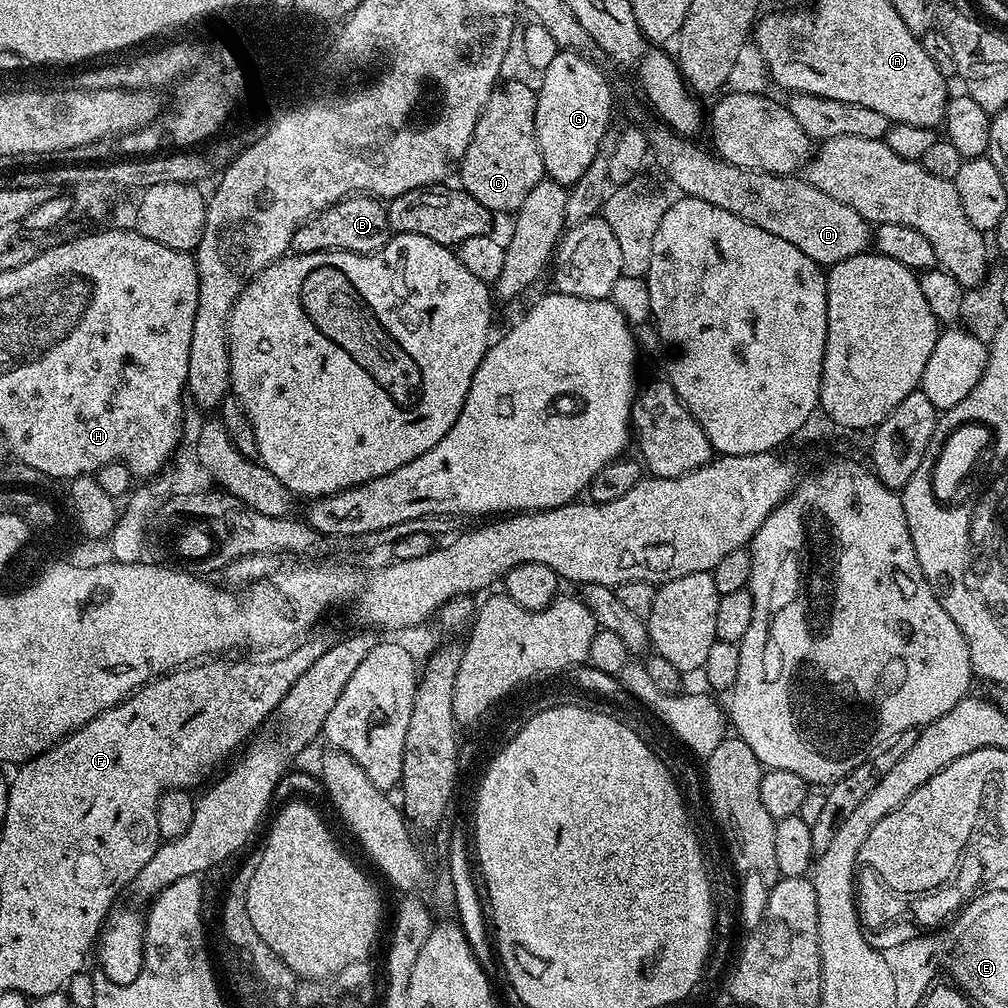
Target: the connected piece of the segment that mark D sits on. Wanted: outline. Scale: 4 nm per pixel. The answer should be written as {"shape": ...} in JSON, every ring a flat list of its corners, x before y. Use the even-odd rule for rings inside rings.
{"shape":[[666,126,649,131,649,147,654,160,669,180,685,196,700,198,737,214,767,233,783,238,821,266,831,266,865,251,872,242,872,228,853,207,825,194,806,178,774,175,734,166,711,151,706,152,689,137]]}

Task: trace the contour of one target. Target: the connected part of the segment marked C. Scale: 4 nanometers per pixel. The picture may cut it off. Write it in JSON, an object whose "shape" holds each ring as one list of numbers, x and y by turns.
{"shape":[[512,80,509,84,501,83,480,111,478,122,474,126,474,134,470,138,470,146,466,146,466,154,458,165,459,183,482,206,486,206,493,214,508,212,515,214,526,202,526,194,538,186,538,182,545,179,544,163,536,137,536,94,537,89,520,80]]}

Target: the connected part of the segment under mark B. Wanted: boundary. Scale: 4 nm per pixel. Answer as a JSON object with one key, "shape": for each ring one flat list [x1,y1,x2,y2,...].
{"shape":[[353,194,331,204,319,216,300,227,292,239,291,251,296,254,325,250,371,254,379,252,389,239,387,207,375,196]]}

